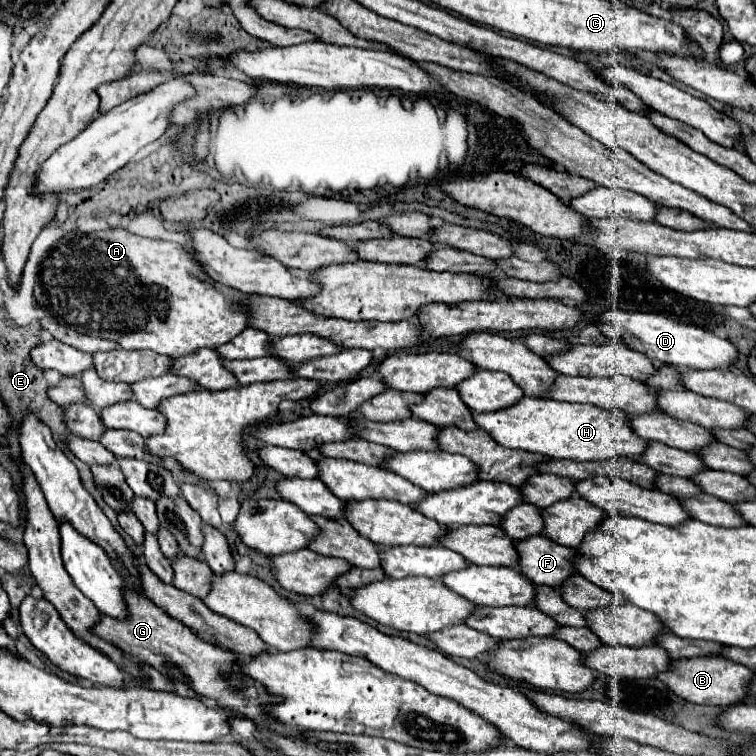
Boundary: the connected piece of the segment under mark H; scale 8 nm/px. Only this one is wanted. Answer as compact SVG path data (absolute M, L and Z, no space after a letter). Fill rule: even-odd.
M525 395L511 409L503 409L497 413L475 413L475 421L481 429L491 433L491 437L501 445L541 453L551 459L599 461L623 455L637 457L643 455L647 449L647 441L631 429L627 413L601 409L597 405L563 403L555 399Z

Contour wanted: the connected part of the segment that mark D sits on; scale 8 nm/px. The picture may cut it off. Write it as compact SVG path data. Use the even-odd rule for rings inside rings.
M611 307L592 323L609 340L614 341L621 337L626 345L640 353L647 353L647 357L651 357L654 362L673 365L679 369L729 369L739 355L737 347L729 339L717 337L711 331L695 325L677 323L663 317L661 313L623 311L619 307Z

